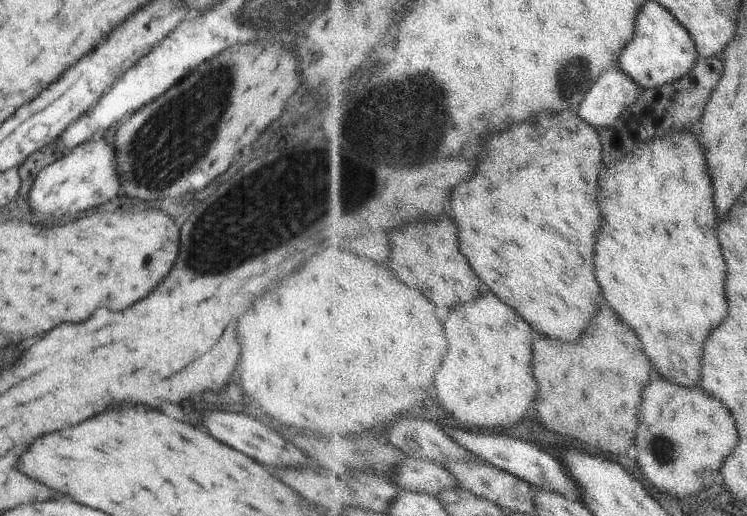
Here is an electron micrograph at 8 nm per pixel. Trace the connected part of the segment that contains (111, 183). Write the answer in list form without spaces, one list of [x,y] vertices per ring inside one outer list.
[[[100,134],[40,170],[30,190],[29,204],[40,218],[62,220],[64,216],[78,216],[80,212],[118,196],[118,182],[115,148]]]

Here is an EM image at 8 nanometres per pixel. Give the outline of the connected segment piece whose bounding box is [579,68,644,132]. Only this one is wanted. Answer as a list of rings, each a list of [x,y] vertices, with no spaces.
[[[623,68],[610,70],[590,90],[579,112],[600,132],[606,131],[614,128],[626,110],[638,102],[643,90]]]

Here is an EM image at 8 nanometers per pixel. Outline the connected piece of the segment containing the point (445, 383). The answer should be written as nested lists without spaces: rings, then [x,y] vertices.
[[[490,288],[488,290],[484,290],[484,294],[478,298],[478,300],[472,300],[472,302],[468,302],[468,304],[460,304],[460,306],[456,306],[454,310],[452,310],[452,314],[450,314],[450,318],[448,318],[448,322],[446,322],[446,334],[450,336],[450,352],[446,354],[446,360],[444,360],[444,364],[442,364],[442,370],[438,372],[438,376],[436,376],[436,388],[438,388],[438,392],[440,392],[440,400],[444,402],[444,406],[448,408],[448,412],[452,414],[452,416],[465,424],[468,429],[472,430],[496,430],[499,432],[508,433],[509,428],[514,428],[518,422],[522,422],[526,416],[528,416],[528,412],[530,412],[530,406],[532,406],[532,402],[536,400],[536,396],[538,396],[538,390],[540,390],[540,386],[538,386],[538,380],[536,380],[536,376],[534,376],[534,350],[532,350],[532,346],[534,346],[534,328],[532,328],[532,324],[518,312],[518,310],[514,310],[512,306],[508,306],[502,298],[498,298]]]

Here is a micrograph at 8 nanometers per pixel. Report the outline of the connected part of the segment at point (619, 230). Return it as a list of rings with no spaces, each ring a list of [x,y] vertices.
[[[682,130],[668,134],[664,138],[654,138],[646,144],[642,144],[638,150],[626,156],[626,160],[620,160],[616,166],[611,166],[610,170],[604,170],[601,175],[602,192],[602,212],[604,212],[604,224],[602,232],[598,234],[598,248],[596,248],[596,268],[598,268],[598,280],[602,280],[602,288],[606,292],[606,298],[618,312],[622,312],[622,320],[628,324],[634,324],[638,332],[642,332],[642,342],[646,352],[650,352],[650,358],[654,360],[656,368],[664,374],[670,376],[670,380],[678,380],[678,384],[690,384],[696,386],[702,378],[702,356],[704,356],[704,344],[706,338],[728,318],[730,314],[730,304],[728,304],[728,294],[726,294],[726,282],[728,282],[728,262],[722,252],[722,244],[718,238],[718,208],[716,208],[716,190],[712,186],[712,176],[708,170],[708,148],[698,140],[700,136],[692,130]]]

